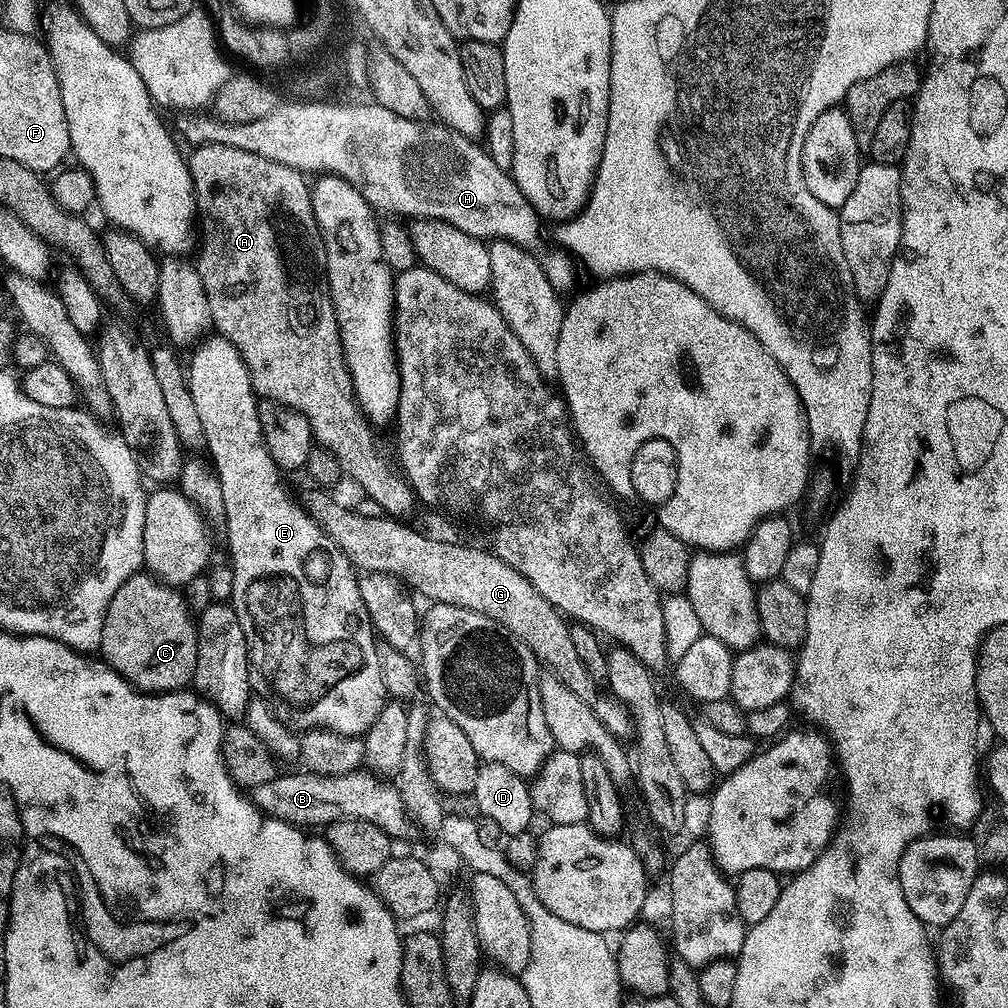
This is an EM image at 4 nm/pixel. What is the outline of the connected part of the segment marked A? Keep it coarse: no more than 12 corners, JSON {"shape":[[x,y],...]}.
{"shape":[[187,162],[213,329],[393,518],[305,173]]}

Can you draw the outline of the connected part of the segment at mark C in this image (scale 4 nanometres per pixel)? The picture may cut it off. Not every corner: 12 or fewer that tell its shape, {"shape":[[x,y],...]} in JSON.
{"shape":[[141,570],[110,598],[98,649],[141,692],[192,684],[197,621]]}

